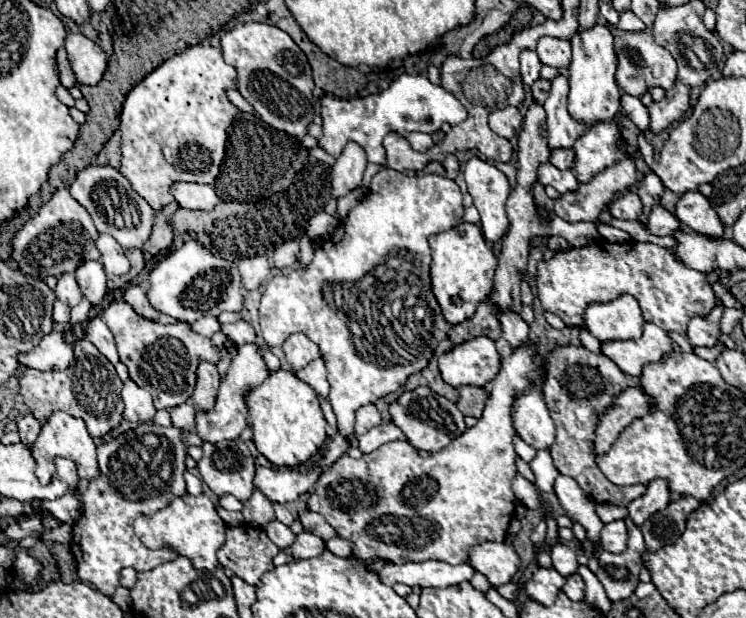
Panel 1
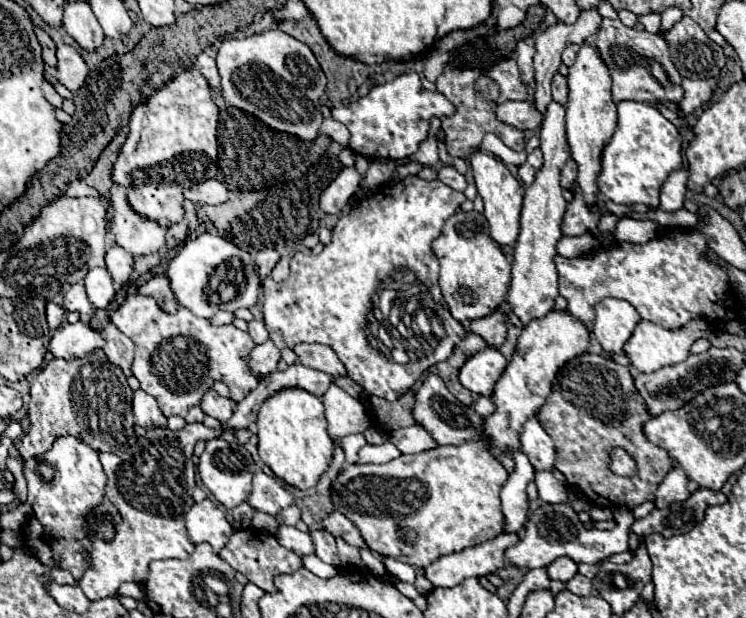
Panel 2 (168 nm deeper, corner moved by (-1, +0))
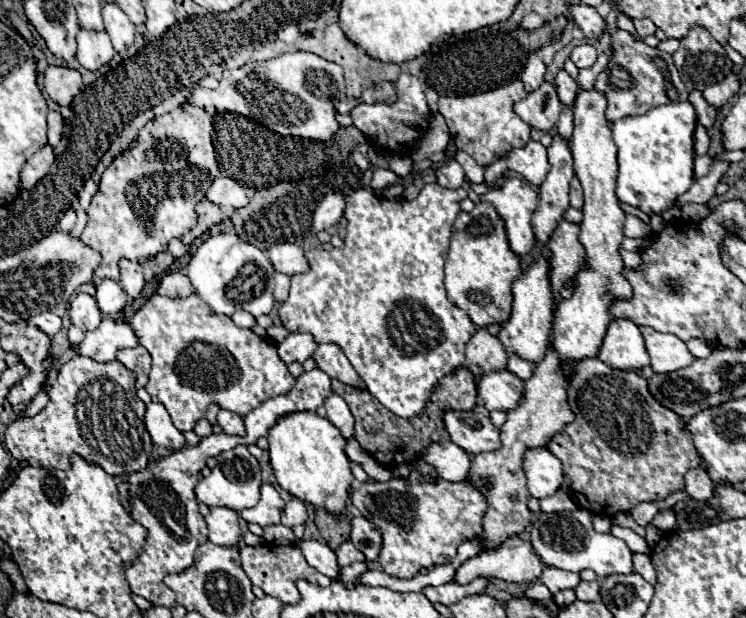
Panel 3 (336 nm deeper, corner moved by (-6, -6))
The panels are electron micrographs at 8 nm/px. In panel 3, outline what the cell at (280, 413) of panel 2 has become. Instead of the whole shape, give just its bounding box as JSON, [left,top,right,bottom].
[268,412,354,518]

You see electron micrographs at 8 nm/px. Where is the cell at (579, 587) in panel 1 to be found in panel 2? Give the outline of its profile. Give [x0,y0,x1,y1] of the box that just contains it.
[567,574,593,596]

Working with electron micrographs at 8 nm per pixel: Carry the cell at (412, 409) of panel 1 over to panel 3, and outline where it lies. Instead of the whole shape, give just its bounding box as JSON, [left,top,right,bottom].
[444,410,500,454]

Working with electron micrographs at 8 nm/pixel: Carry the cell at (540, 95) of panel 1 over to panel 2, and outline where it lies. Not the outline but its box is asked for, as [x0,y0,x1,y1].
[551,74,567,104]

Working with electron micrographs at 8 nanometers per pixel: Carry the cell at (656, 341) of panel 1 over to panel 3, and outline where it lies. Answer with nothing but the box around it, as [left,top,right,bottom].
[640,326,694,372]

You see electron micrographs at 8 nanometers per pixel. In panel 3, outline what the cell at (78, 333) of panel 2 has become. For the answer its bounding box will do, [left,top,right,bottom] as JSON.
[72,318,138,362]

